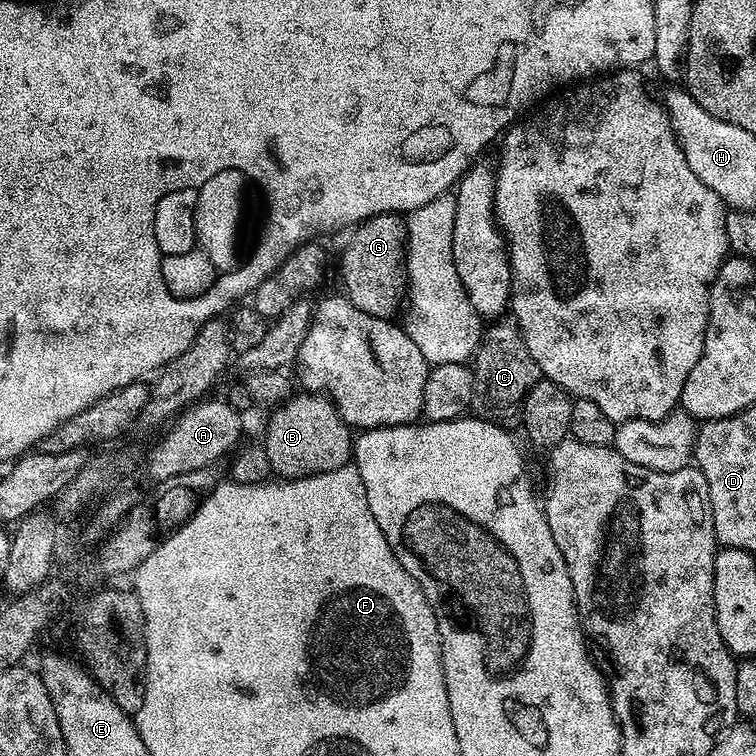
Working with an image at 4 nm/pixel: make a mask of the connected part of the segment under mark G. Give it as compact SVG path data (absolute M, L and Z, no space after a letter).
M387 212L386 214L378 214L371 216L362 224L355 225L351 229L352 237L348 240L348 245L344 248L344 253L340 256L340 280L344 283L342 288L343 295L347 296L350 302L354 302L354 306L358 306L358 310L366 310L366 314L374 314L375 316L382 316L385 318L395 317L395 312L399 313L402 308L402 297L406 292L406 273L404 271L404 253L406 251L406 224L399 215Z

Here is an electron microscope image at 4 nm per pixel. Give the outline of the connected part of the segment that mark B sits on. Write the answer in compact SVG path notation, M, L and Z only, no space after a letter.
M307 390L301 393L301 396L297 394L288 396L283 403L271 409L272 417L268 420L268 433L262 437L266 458L270 458L273 473L286 480L297 480L300 476L313 476L330 470L338 470L353 459L354 432L340 417L340 411L336 409L335 404L323 394L313 394Z

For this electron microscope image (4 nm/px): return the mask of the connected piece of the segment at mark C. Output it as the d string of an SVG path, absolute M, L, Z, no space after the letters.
M496 322L493 324L496 324L493 326L493 328L485 327L483 329L481 338L480 338L480 346L476 350L476 354L474 357L474 371L476 374L476 398L474 401L474 412L479 419L482 420L490 420L493 422L508 422L504 420L508 420L511 418L512 415L517 415L518 409L523 405L524 399L526 398L526 394L529 392L529 390L534 387L535 384L537 384L541 377L540 374L540 367L537 366L537 364L534 362L534 358L530 358L530 350L526 350L526 342L522 338L522 334L520 333L519 328L516 327L515 323L508 322L508 324L500 324L504 322Z

